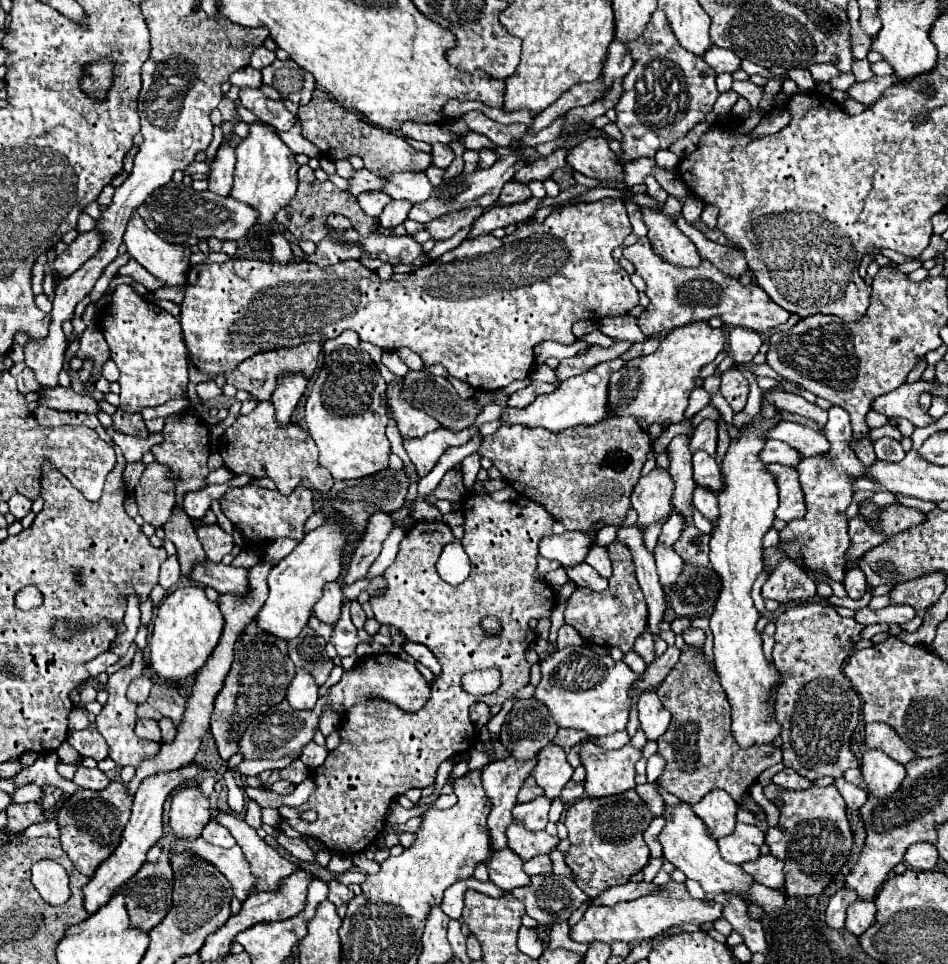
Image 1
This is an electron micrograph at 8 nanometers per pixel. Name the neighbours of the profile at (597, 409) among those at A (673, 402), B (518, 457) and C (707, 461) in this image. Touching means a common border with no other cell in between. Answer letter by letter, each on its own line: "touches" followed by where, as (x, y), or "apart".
A: touches (608, 388)
B: touches (560, 430)
C: apart

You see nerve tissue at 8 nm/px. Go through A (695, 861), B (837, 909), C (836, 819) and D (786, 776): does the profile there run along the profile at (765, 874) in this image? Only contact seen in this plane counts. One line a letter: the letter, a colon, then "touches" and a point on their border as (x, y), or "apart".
A: touches (756, 881)
B: apart
C: touches (783, 866)
D: apart

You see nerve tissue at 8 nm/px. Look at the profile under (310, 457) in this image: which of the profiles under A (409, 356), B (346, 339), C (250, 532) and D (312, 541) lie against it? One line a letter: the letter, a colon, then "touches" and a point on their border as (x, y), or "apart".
A: apart
B: touches (318, 453)
C: touches (294, 490)
D: apart

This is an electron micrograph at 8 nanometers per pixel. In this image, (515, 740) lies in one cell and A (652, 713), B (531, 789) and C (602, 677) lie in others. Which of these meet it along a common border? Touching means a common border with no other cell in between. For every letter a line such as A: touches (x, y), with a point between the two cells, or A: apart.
A: apart
B: apart
C: touches (548, 711)

